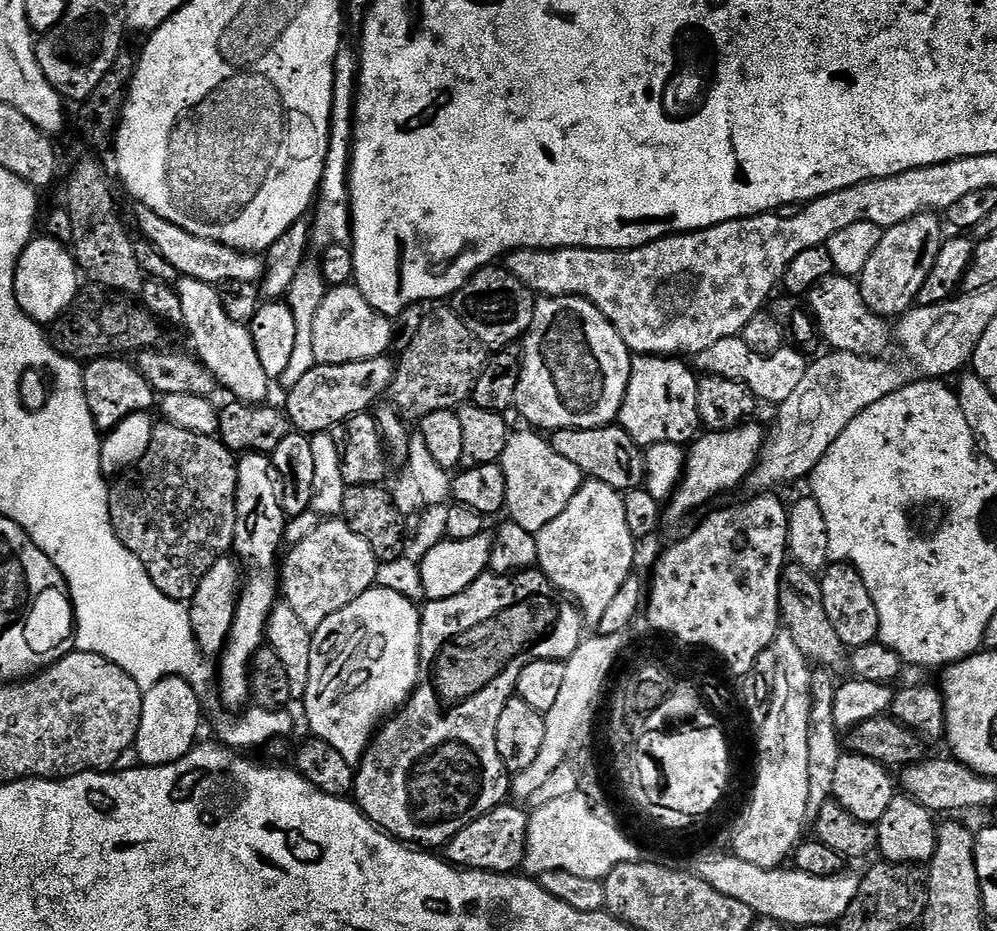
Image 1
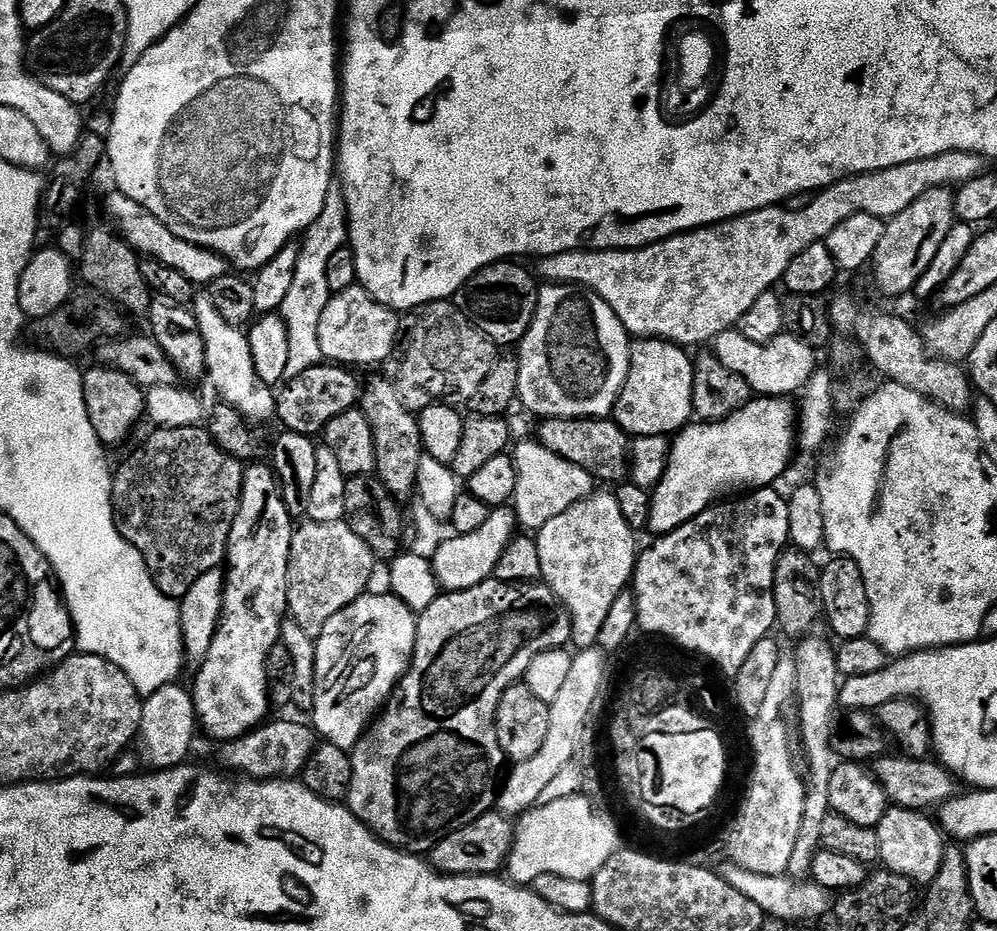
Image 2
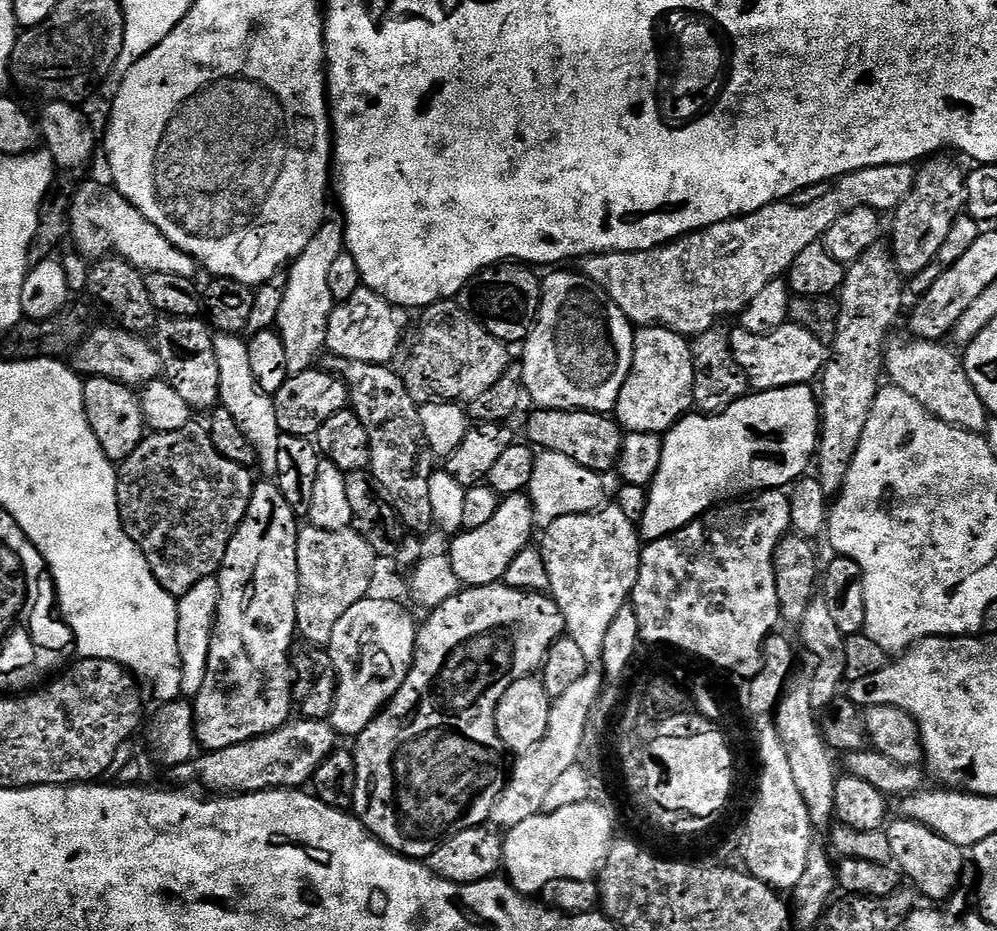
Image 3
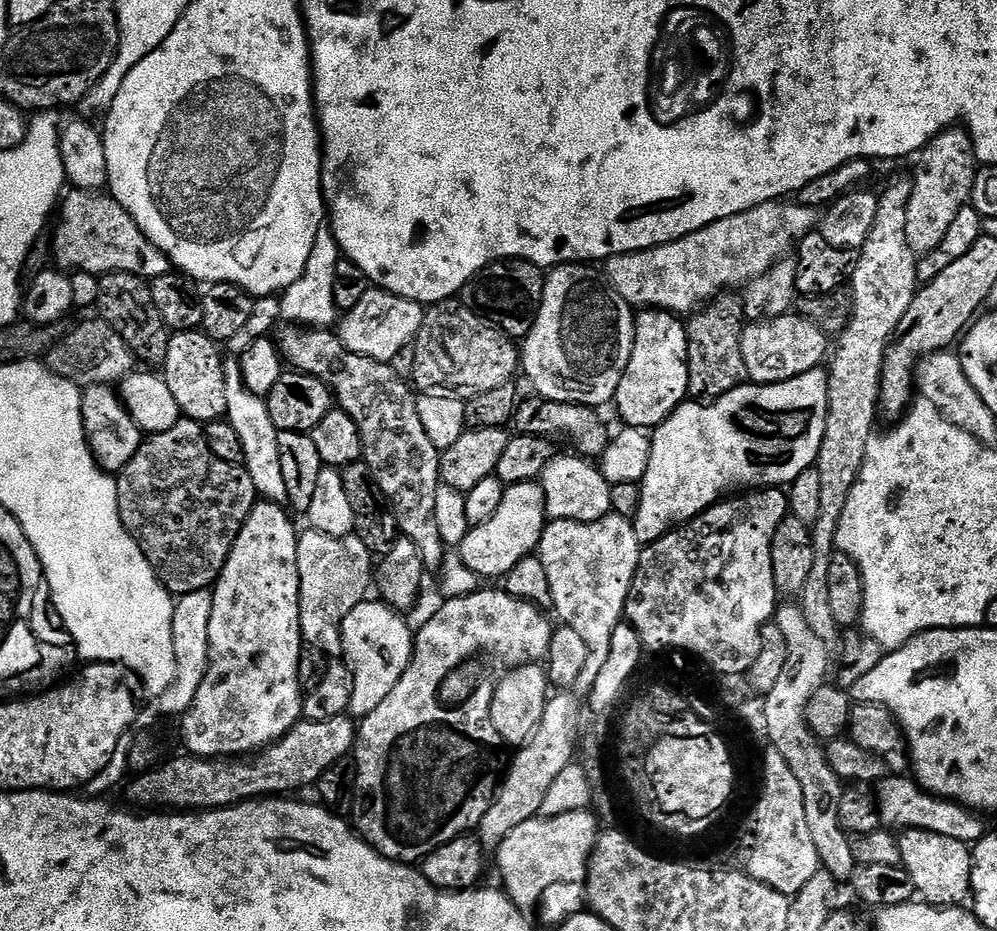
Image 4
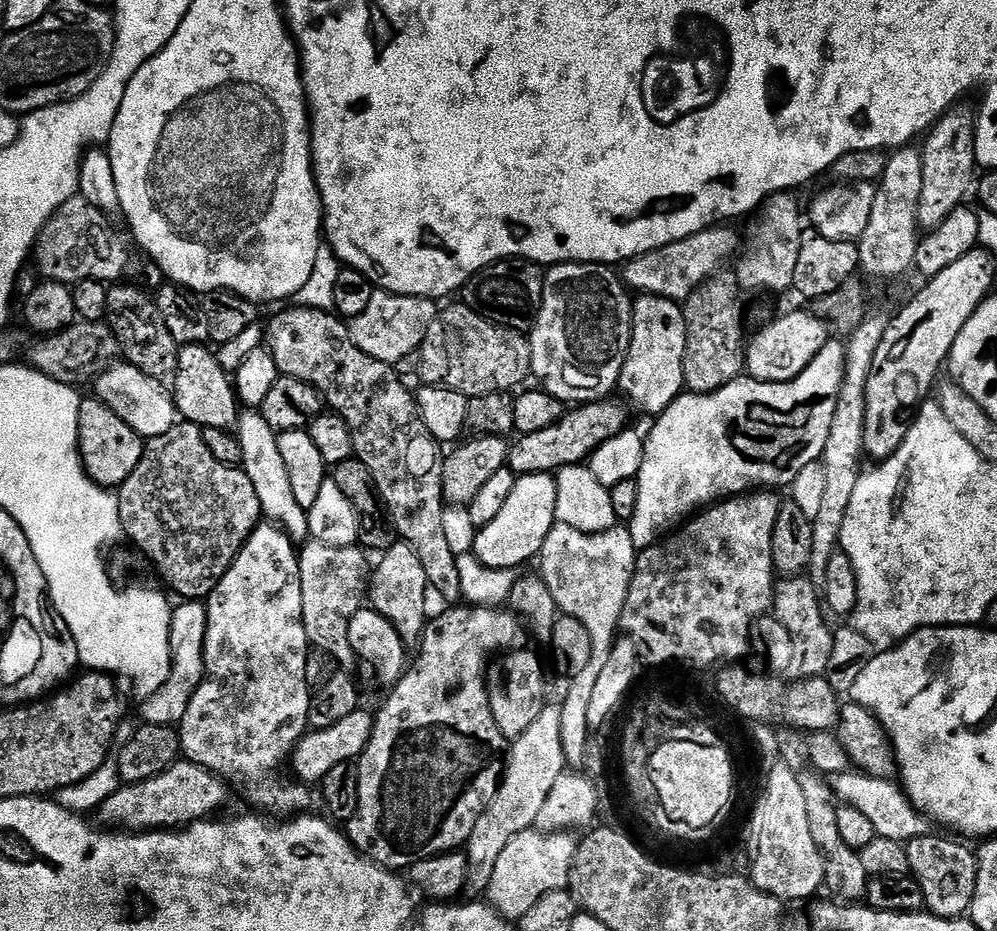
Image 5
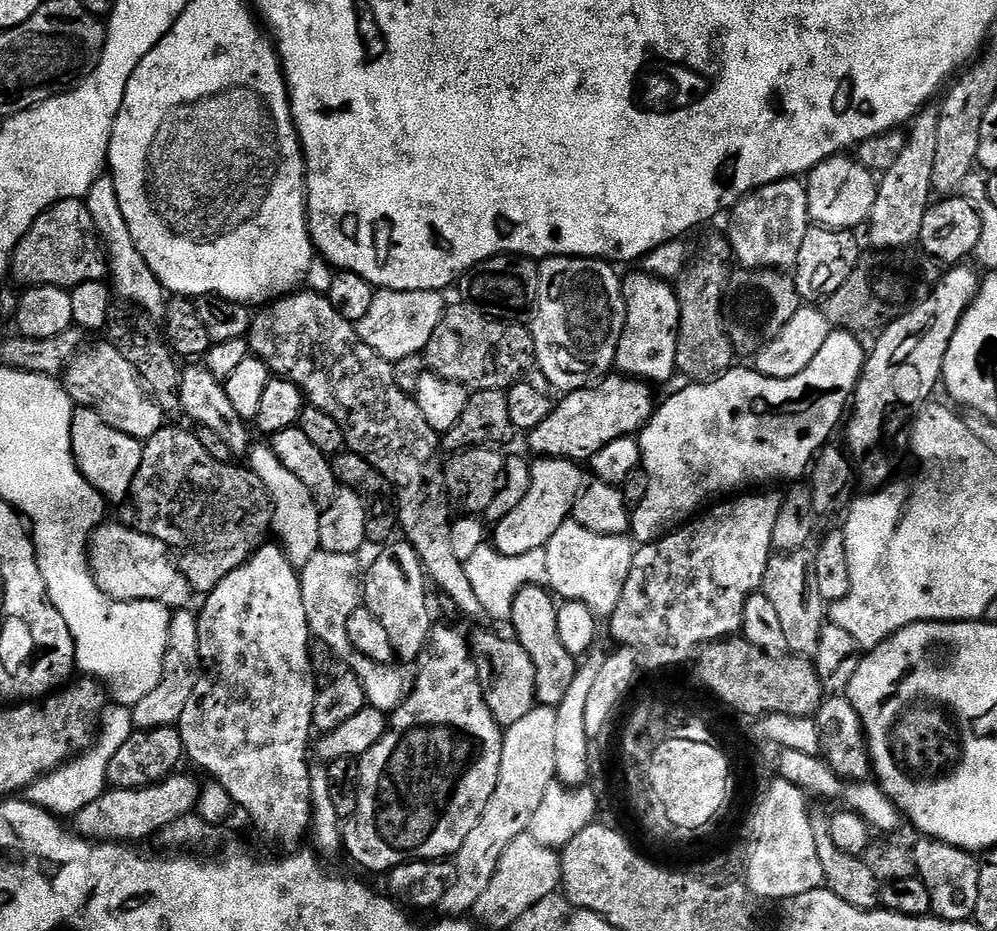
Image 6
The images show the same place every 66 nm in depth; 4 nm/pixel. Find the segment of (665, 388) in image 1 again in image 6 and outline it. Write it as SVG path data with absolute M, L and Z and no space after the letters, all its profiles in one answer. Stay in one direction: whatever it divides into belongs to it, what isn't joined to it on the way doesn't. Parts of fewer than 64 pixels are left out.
M637 270L622 280L626 302L626 322L618 342L614 365L617 373L643 380L649 385L664 384L677 375L678 338L680 337L680 303L676 289L646 271Z

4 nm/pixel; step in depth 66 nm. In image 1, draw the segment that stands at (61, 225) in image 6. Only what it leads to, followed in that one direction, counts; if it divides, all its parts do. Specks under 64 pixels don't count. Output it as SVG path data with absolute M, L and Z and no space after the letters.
M136 204L134 210L136 210L136 224L144 235L141 237L147 243L153 244L158 254L162 254L162 258L166 258L166 262L170 262L170 266L174 266L174 270L181 277L206 282L213 286L219 286L224 282L250 282L259 285L263 280L264 262L259 255L239 252L238 249L225 244L198 238L182 230L182 226L174 226L174 222L166 222L162 214L154 214L154 210L150 210L145 204Z

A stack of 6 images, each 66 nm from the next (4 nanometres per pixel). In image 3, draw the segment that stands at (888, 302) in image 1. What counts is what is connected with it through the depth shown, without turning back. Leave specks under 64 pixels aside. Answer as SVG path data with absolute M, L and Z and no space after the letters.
M944 158L929 159L923 165L925 168L917 171L910 194L895 208L891 217L892 259L896 262L896 269L908 278L926 270L926 266L936 260L938 250L942 250L942 242L946 242L950 235L950 226L954 226L968 202L965 169L960 169L952 160L940 159Z

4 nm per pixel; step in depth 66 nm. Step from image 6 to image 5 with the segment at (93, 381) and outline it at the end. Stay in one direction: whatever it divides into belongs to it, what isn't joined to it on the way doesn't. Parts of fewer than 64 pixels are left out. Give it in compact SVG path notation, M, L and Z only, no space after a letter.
M113 362L95 377L95 399L103 402L130 430L138 435L151 438L158 434L166 434L178 422L176 402L172 399L171 391L161 381L150 378L138 370L138 366L127 362Z

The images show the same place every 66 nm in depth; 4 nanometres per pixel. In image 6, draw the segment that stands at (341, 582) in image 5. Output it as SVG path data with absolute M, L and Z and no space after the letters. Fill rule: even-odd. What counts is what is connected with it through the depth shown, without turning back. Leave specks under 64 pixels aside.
M321 550L317 552L306 566L299 569L300 585L302 586L302 606L306 606L306 622L313 637L320 640L345 664L347 671L356 677L362 686L365 701L371 707L382 710L385 714L391 712L404 701L406 695L406 680L392 664L379 664L366 654L362 654L350 642L350 614L362 604L362 569L356 554L342 554L337 557ZM341 564L341 568L332 568ZM320 600L332 600L332 604L320 604Z

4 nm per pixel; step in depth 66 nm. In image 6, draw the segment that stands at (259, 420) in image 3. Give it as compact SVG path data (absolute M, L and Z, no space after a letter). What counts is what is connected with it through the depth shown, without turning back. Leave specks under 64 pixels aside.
M253 443L246 457L246 464L256 475L260 487L264 489L264 495L268 497L270 532L275 543L283 548L286 558L296 569L304 568L306 562L310 562L310 558L314 558L321 551L318 534L321 509L312 505L313 497L308 490L298 482L298 478L294 478L294 474L290 474L290 470L286 470L286 466L282 466L278 454L274 454L274 450L267 443Z

